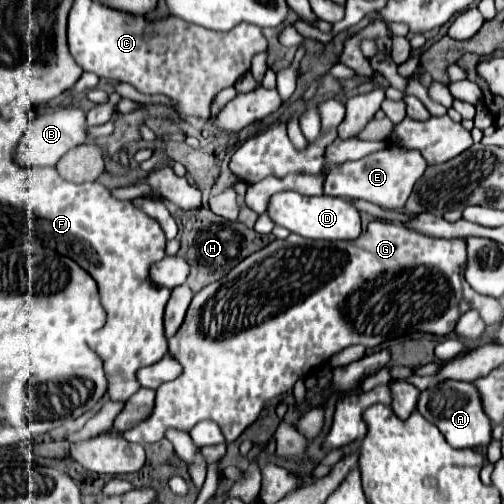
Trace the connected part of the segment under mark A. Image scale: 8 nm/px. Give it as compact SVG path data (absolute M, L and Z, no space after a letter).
M442 380L426 388L418 396L416 410L438 426L450 446L454 448L476 448L488 446L492 440L492 424L482 408L482 400L474 382L460 382L460 380Z

